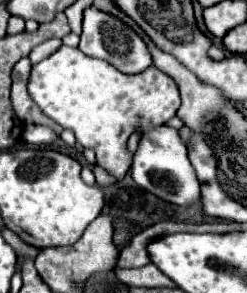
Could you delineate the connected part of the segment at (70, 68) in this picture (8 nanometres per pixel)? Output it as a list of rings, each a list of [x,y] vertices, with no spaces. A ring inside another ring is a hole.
[[[60,46],[52,56],[32,66],[28,92],[32,100],[64,128],[72,128],[76,140],[84,148],[96,152],[96,162],[122,180],[132,166],[132,152],[126,142],[132,132],[142,126],[160,126],[180,106],[180,92],[176,82],[150,66],[140,74],[122,74],[104,60],[90,58],[78,48]]]

